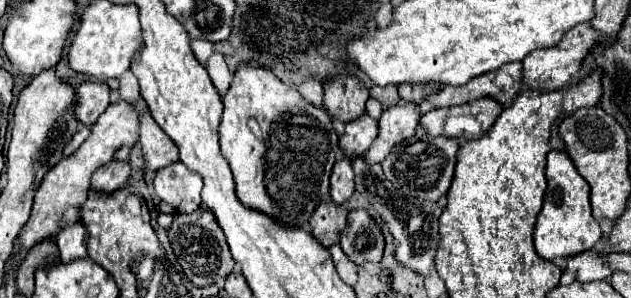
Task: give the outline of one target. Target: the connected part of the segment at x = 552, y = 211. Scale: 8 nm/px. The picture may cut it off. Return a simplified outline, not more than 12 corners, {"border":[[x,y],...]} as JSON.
{"border":[[564,151],[548,153],[534,225],[546,261],[594,249],[602,237],[590,187]]}

